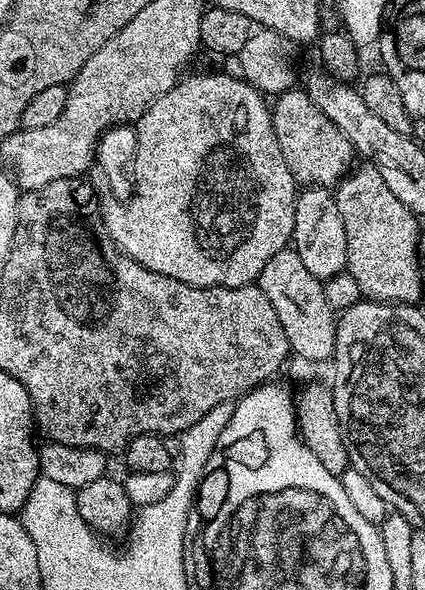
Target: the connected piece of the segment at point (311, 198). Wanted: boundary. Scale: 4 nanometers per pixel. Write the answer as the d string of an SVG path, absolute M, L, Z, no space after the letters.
M308 187L296 196L296 227L292 230L292 243L302 257L302 265L321 281L333 278L348 266L346 225L342 213L338 213L336 196L322 187Z

